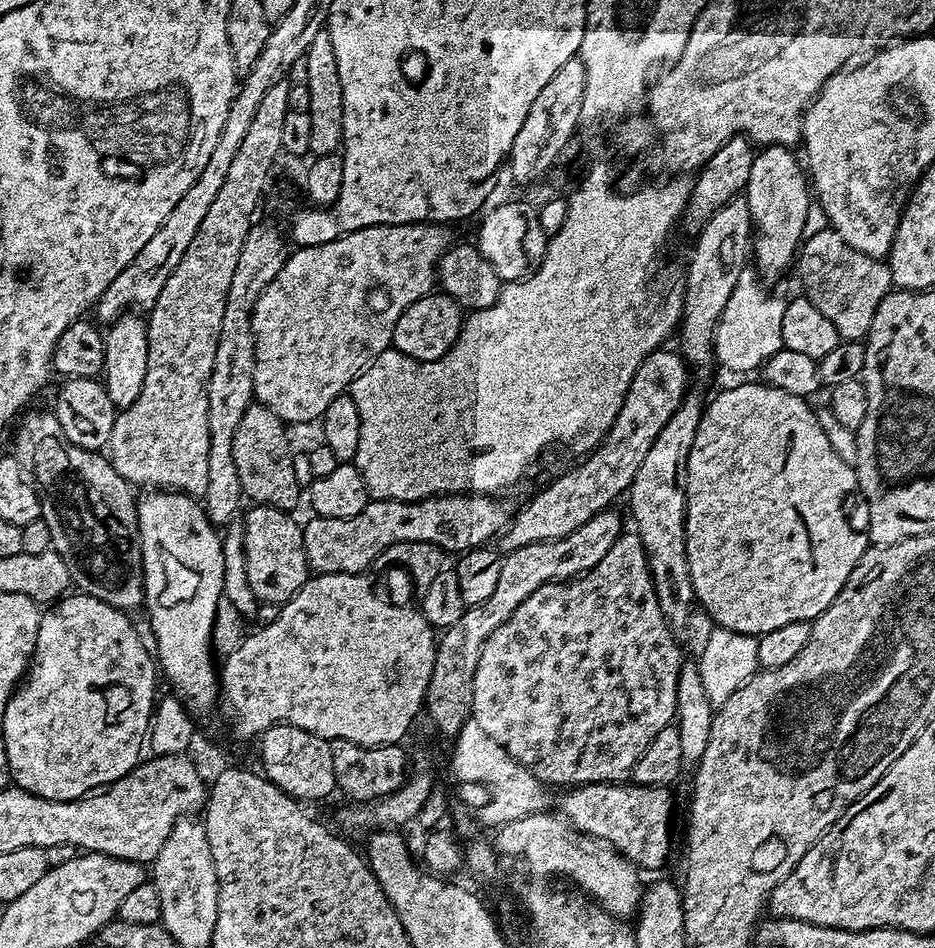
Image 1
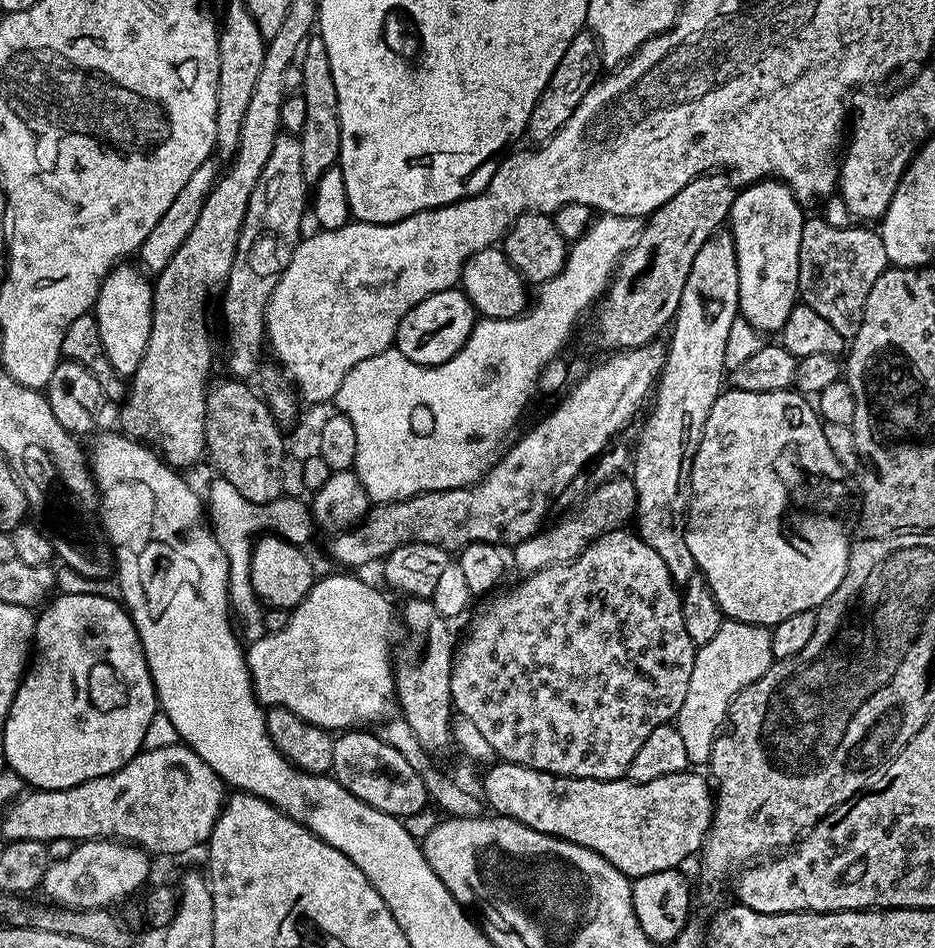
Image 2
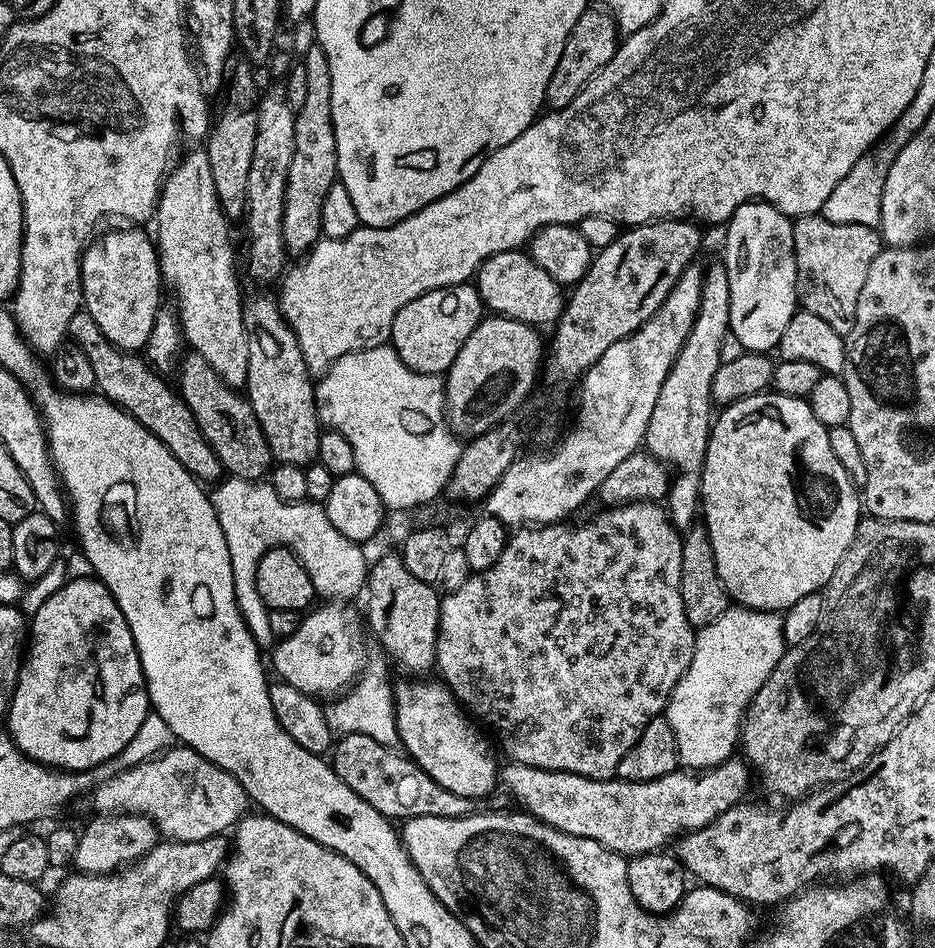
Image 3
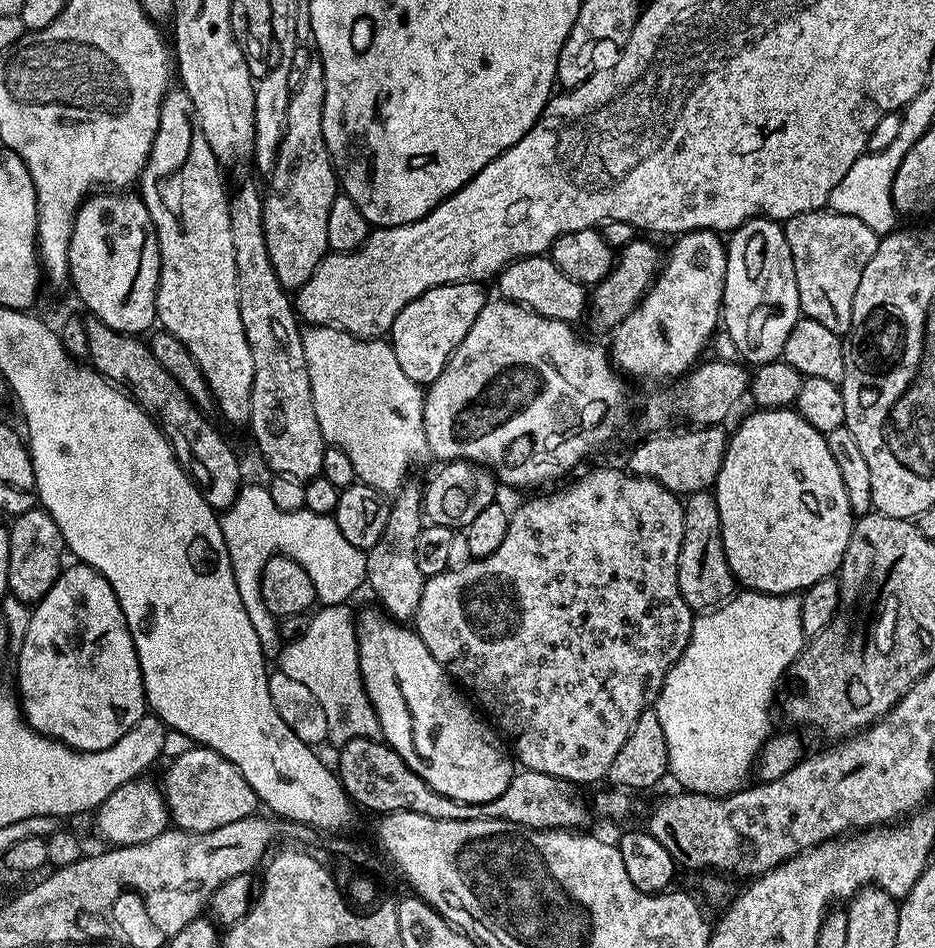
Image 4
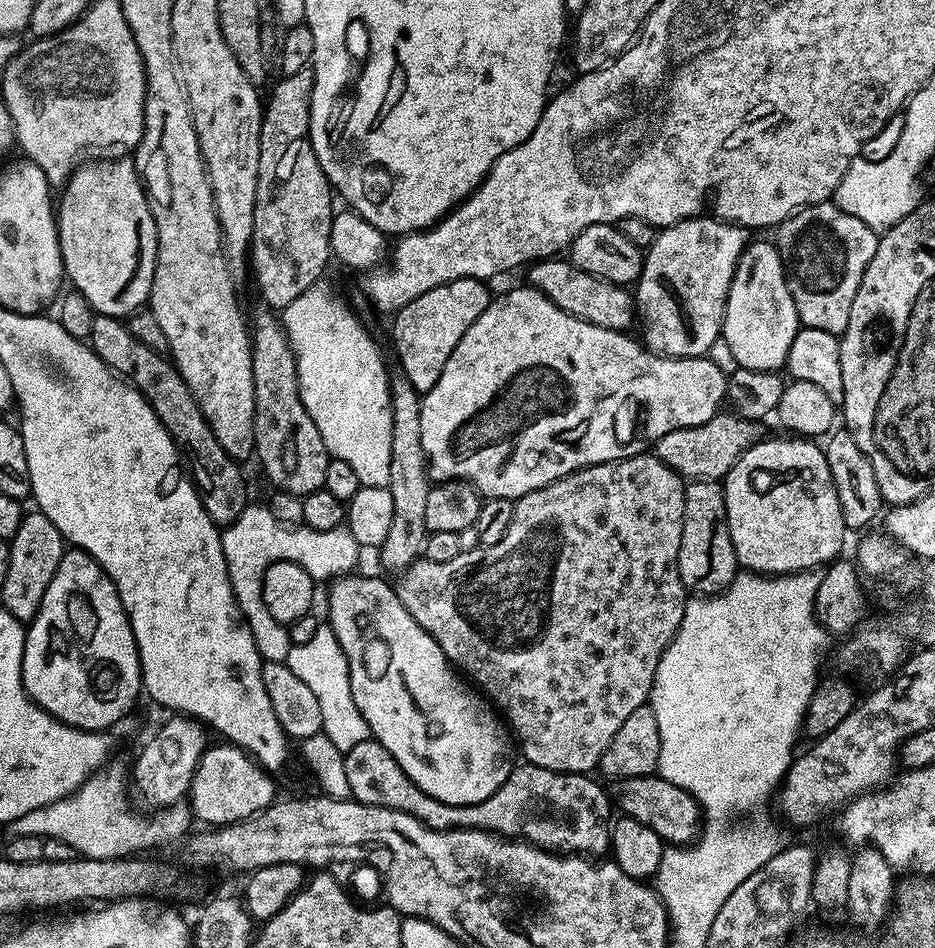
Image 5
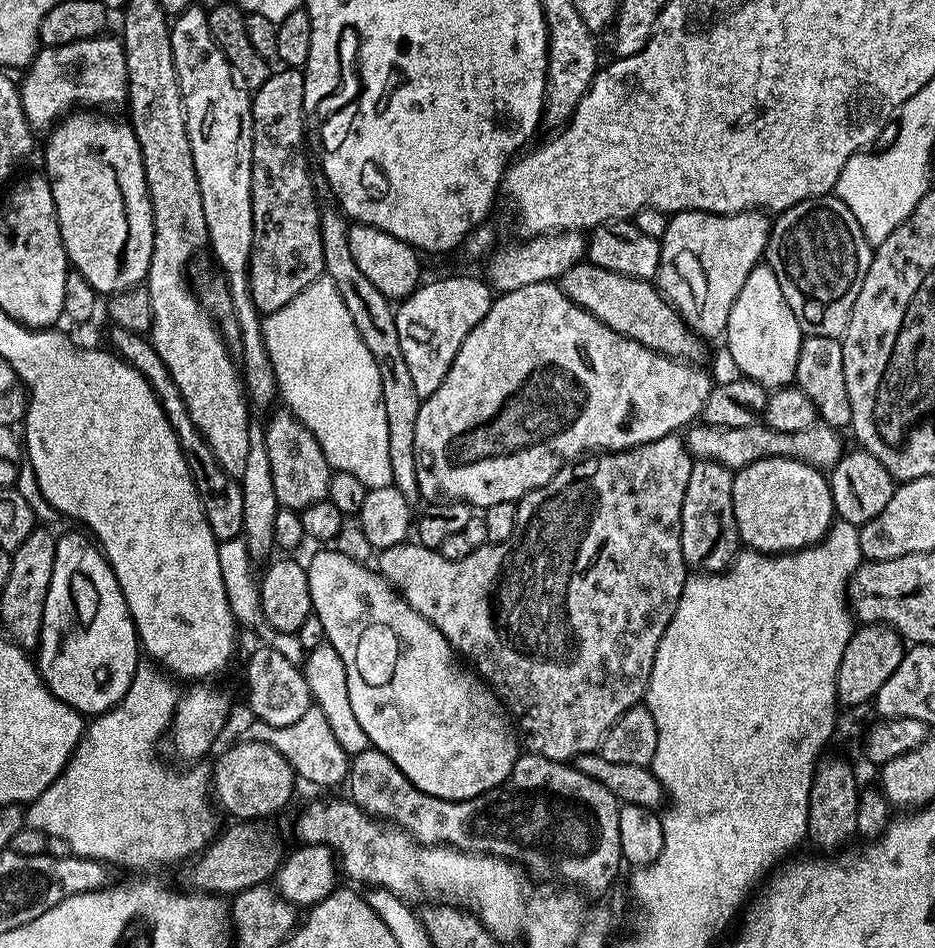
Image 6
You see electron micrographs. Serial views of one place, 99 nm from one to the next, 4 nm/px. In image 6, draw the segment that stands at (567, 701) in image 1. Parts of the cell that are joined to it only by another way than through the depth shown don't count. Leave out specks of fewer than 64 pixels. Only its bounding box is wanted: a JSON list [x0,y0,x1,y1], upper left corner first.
[374,434,694,762]

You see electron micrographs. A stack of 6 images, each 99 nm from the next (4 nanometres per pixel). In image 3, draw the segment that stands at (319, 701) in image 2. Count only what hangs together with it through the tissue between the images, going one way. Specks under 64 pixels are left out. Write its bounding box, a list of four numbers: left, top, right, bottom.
[270,602,366,698]

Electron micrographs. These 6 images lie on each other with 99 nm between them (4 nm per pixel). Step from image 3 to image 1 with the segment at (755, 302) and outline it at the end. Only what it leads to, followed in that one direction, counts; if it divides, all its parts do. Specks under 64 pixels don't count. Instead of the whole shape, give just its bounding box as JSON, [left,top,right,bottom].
[746,144,810,281]

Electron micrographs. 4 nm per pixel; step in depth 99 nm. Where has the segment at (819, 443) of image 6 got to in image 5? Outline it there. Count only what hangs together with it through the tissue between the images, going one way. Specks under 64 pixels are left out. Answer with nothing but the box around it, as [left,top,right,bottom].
[654,414,765,481]

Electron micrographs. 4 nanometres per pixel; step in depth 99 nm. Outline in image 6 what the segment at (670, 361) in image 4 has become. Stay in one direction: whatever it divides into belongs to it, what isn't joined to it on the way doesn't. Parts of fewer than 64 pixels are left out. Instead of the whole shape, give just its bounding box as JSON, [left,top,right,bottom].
[654,211,770,341]

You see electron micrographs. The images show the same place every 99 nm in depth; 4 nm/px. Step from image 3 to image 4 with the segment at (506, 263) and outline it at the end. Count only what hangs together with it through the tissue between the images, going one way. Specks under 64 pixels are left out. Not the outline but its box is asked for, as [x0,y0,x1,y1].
[498,255,590,325]

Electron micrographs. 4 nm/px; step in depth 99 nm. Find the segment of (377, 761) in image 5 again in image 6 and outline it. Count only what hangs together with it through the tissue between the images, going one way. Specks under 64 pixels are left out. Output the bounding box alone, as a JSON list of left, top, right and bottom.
[347,746,622,894]

